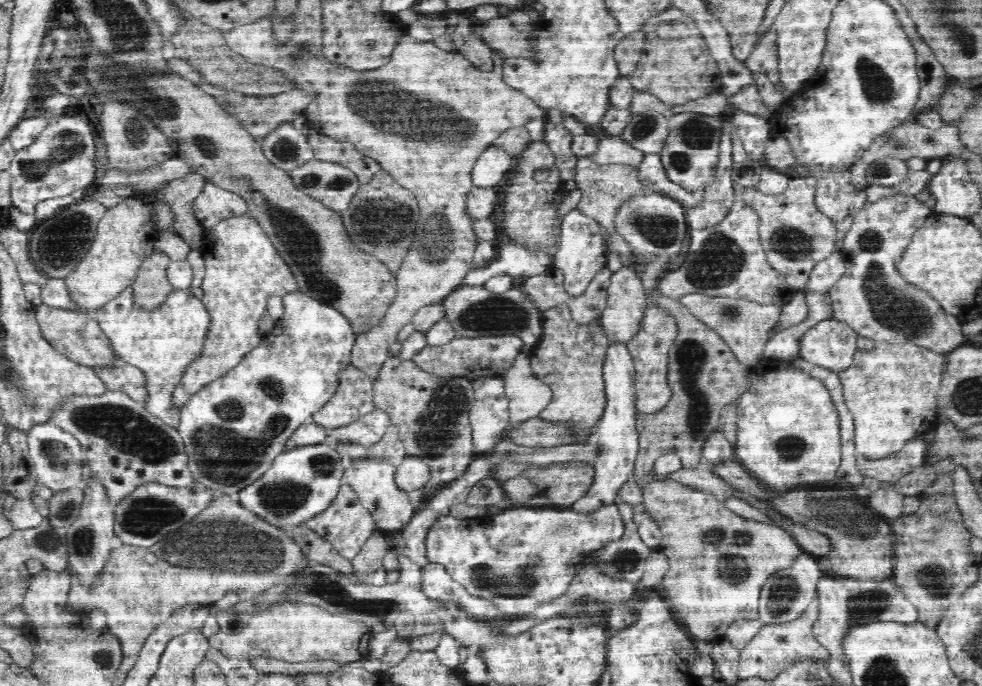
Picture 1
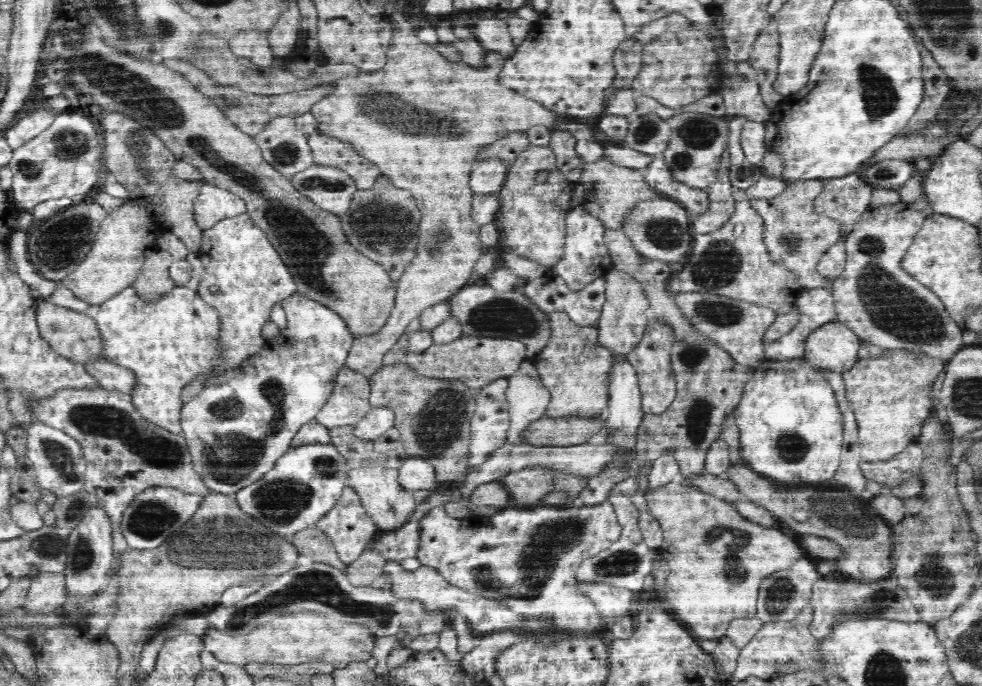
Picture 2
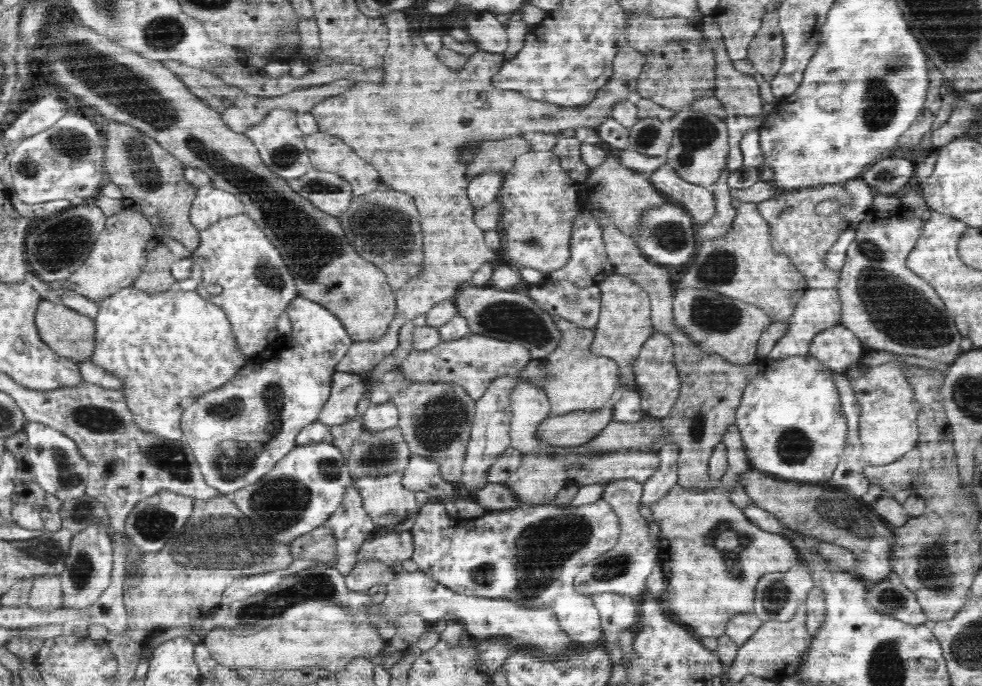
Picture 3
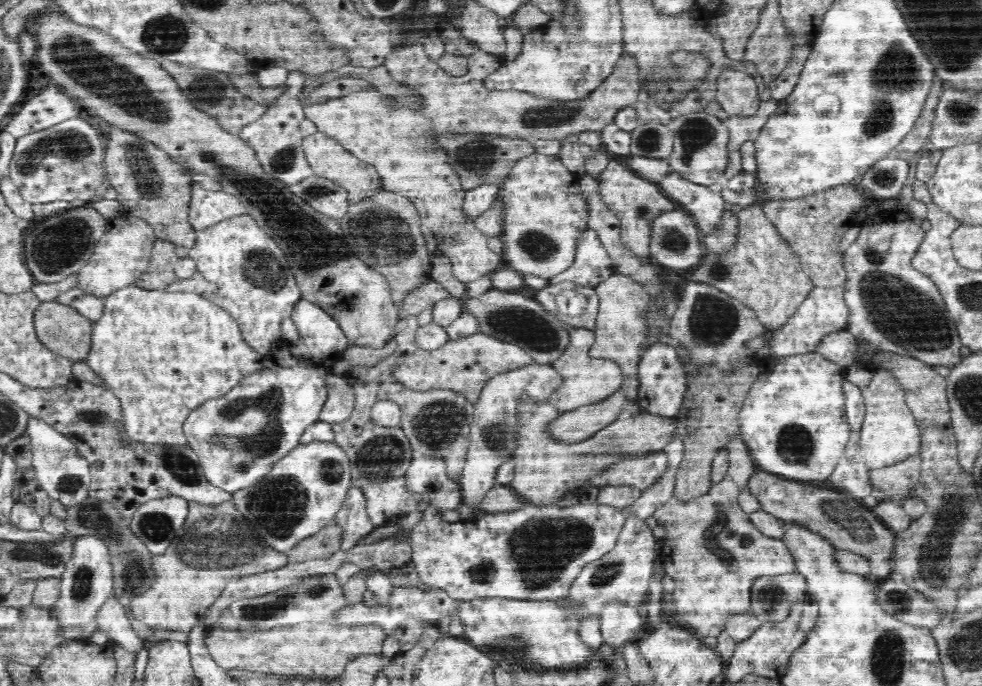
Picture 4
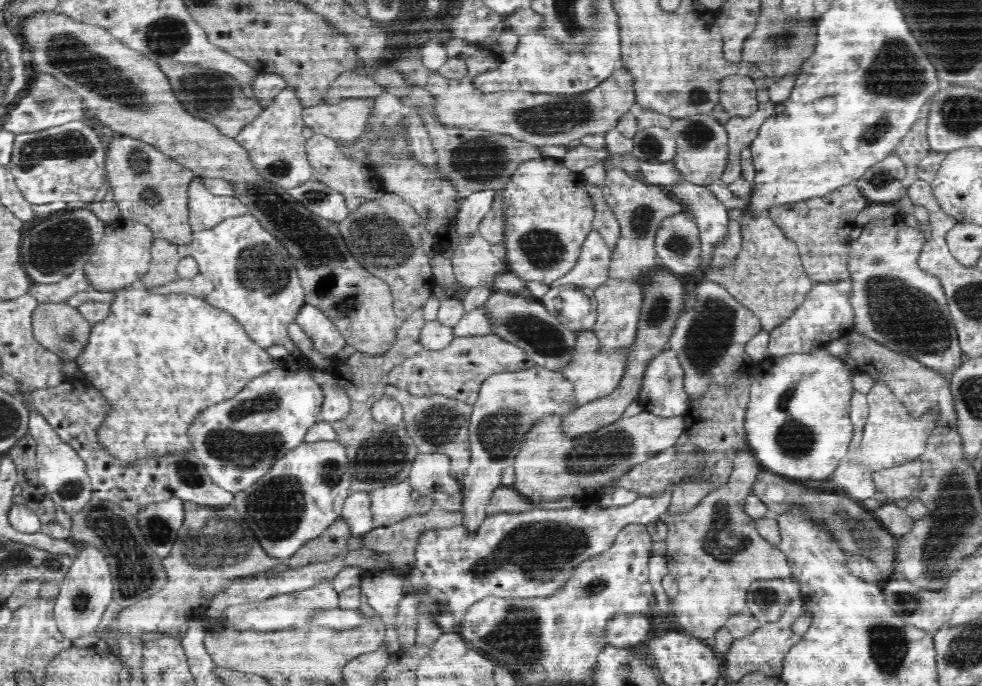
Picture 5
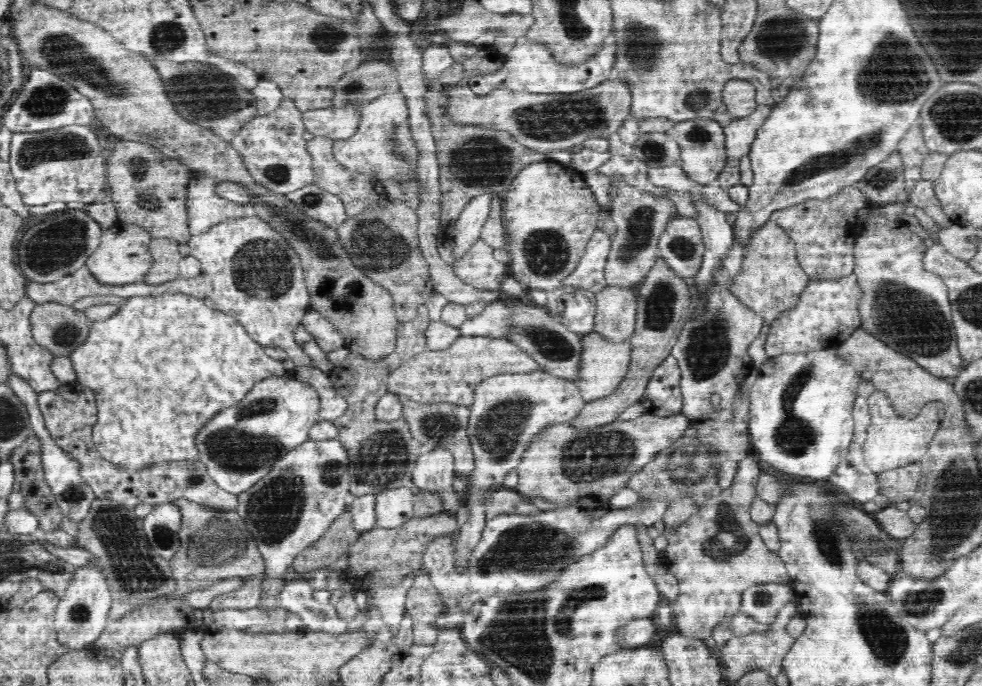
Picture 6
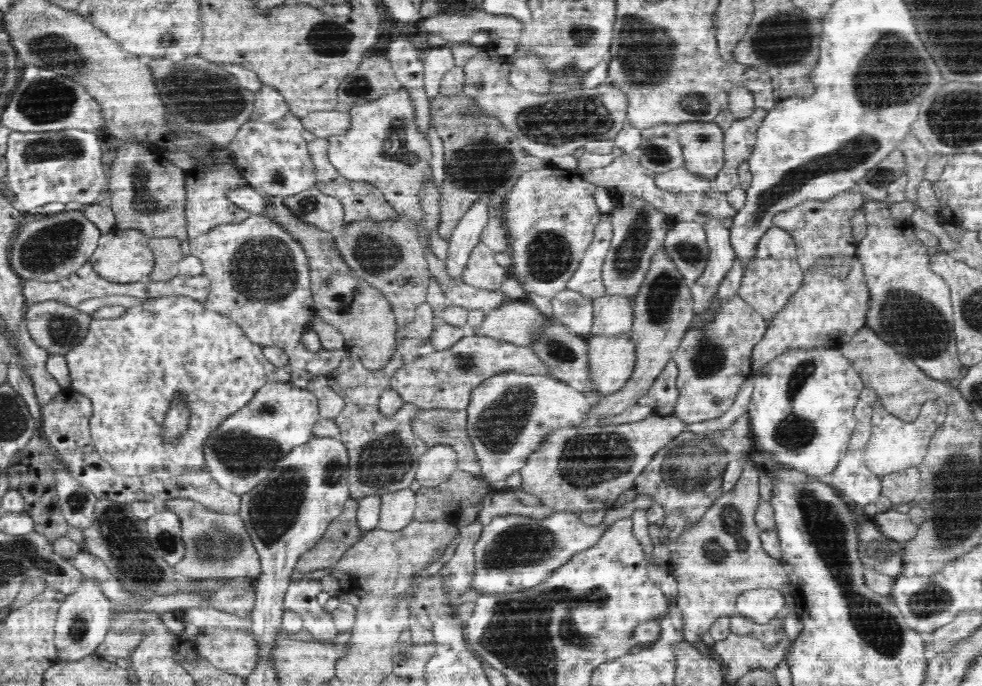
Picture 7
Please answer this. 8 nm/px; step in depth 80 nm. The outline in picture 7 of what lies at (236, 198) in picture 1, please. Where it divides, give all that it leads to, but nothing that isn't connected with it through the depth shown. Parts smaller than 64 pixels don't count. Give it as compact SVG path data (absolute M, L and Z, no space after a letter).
M196 164L185 171L185 217L187 218L187 239L206 234L212 228L220 224L232 224L232 222L244 222L251 213L236 206L229 198L228 192L236 188L248 187L248 181L241 175L241 171L232 165L220 165L208 167Z

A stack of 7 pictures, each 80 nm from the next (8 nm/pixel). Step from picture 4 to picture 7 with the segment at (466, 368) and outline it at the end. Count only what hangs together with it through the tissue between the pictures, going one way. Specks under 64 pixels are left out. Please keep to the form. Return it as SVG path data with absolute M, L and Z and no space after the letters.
M468 333L465 338L447 349L437 350L424 357L418 356L412 363L405 365L390 378L390 389L398 392L405 403L415 404L424 410L465 410L469 405L471 390L500 372L518 372L521 374L551 376L549 367L532 351L532 348L516 346L511 342Z

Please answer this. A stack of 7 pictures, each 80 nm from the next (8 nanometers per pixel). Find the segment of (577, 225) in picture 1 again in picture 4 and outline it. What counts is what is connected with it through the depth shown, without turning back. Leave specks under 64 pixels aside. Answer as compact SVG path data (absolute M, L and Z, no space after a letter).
M586 228L577 242L576 256L572 266L550 278L549 284L575 282L580 286L595 288L603 280L608 280L616 272L608 251L598 238L597 232Z

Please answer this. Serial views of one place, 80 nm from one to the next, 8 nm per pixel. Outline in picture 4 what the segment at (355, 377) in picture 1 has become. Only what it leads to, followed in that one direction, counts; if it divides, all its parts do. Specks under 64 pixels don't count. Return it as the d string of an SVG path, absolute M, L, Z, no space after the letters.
M329 374L325 378L327 399L319 414L319 420L327 423L341 423L350 418L354 410L355 387L344 375Z

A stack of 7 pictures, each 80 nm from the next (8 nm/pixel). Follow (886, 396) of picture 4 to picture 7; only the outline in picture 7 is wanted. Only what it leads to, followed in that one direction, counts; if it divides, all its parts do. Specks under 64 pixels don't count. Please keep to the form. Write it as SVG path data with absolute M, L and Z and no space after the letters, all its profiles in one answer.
M934 399L925 402L921 406L916 420L913 420L912 422L900 420L897 416L890 414L885 408L882 408L881 404L876 404L876 402L874 402L874 406L876 406L876 408L872 408L872 414L874 414L874 416L872 416L871 437L870 440L868 440L868 444L866 444L863 452L867 467L872 470L874 474L878 474L879 477L892 472L900 472L902 470L906 470L906 468L914 466L917 467L927 453L927 448L930 439L934 436L934 432L937 432L938 428L943 426L944 421L946 420L947 404L942 399Z

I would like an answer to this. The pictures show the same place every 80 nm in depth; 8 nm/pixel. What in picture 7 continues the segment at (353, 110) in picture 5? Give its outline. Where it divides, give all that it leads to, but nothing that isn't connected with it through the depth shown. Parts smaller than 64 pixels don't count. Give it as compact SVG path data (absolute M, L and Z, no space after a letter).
M332 111L310 112L301 119L306 130L314 133L318 138L328 138L336 134L345 133L350 128L350 113Z

